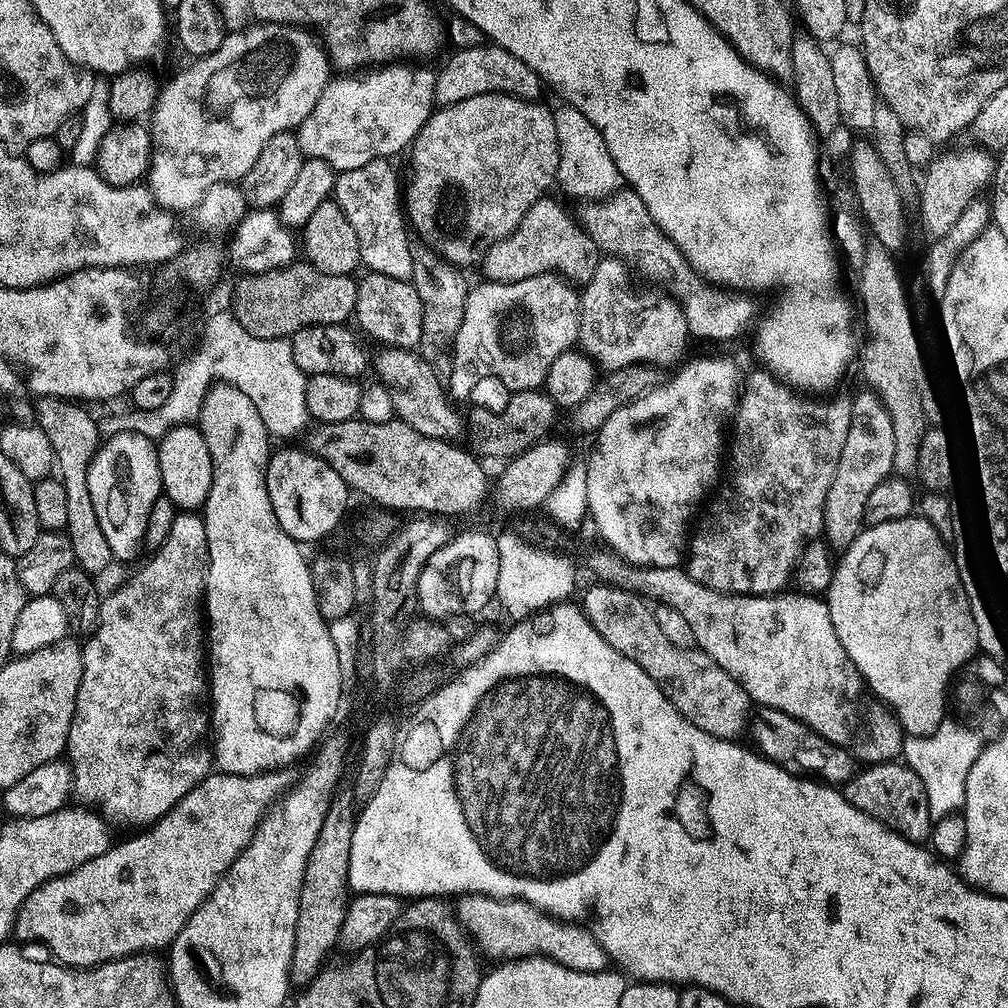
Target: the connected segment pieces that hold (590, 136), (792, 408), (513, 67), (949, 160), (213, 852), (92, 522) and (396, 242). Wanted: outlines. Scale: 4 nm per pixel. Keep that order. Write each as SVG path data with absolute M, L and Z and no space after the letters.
M561 103L559 107L552 114L560 147L556 184L564 187L570 195L578 196L582 202L605 200L619 192L622 187L620 171L618 166L614 166L614 158L610 158L610 150L606 150L602 134L574 105Z
M763 370L750 373L745 380L743 377L742 391L734 409L734 423L730 428L726 471L715 489L712 505L711 500L707 505L708 513L700 529L691 533L686 548L688 575L716 592L731 592L738 596L779 593L810 541L822 532L826 490L832 481L834 457L838 452L838 434L843 433L852 415L852 405L847 399L828 405L814 404L810 401L813 399L780 391L784 391L781 385Z
M485 43L485 48L464 48L456 52L444 64L444 69L436 72L433 88L433 101L437 105L457 104L466 98L474 98L487 92L502 92L506 96L517 96L523 100L536 100L539 97L542 81L531 66L514 58L505 48Z
M968 148L965 152L941 151L937 159L928 165L923 173L924 185L920 188L920 218L929 237L946 234L946 230L958 222L962 210L970 206L989 187L994 179L996 160L980 148Z
M277 770L275 772L259 772L257 776L239 776L233 772L213 771L205 780L198 782L198 786L194 786L194 790L187 792L187 794L185 794L161 820L157 820L155 824L137 831L135 834L132 834L136 836L130 837L129 840L122 841L121 844L113 843L102 854L98 854L98 858L90 858L90 862L86 862L82 866L78 866L58 878L47 880L45 884L34 889L26 900L22 902L22 906L16 914L15 939L17 941L37 940L38 943L45 944L45 946L56 955L53 957L55 957L59 963L69 968L94 968L98 964L105 964L111 960L121 960L124 956L134 956L138 952L160 950L156 948L167 949L169 945L171 945L174 937L184 929L186 922L194 914L194 910L198 910L201 902L215 890L218 881L228 873L230 865L239 858L240 851L250 842L250 838L257 825L260 824L260 819L264 816L264 813L273 807L277 797L288 791L294 780L294 776L291 776L290 773L291 771L288 770Z
M44 395L34 401L34 417L37 427L50 438L53 459L60 479L66 489L67 517L65 535L70 538L71 549L74 550L74 562L89 574L102 571L114 557L109 543L102 534L98 516L91 501L88 472L89 462L99 448L102 440L95 420L75 401L68 401L59 396Z
M387 159L375 160L358 166L358 170L339 173L338 200L346 206L350 226L354 226L361 265L370 272L411 281L417 261L412 257L412 244L408 241L410 228L402 211L402 188L396 185L396 172L388 164L391 163Z

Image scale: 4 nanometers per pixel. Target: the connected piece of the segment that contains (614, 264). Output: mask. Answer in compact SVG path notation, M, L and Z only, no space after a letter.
M597 259L594 274L579 293L580 321L576 334L579 351L605 373L631 364L646 364L660 370L679 365L680 355L690 343L688 323L680 305L668 294L660 304L647 304L628 289L628 276L629 269L619 260Z

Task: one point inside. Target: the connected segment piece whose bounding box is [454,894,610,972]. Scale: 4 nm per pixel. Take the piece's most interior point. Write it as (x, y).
(506, 930)

